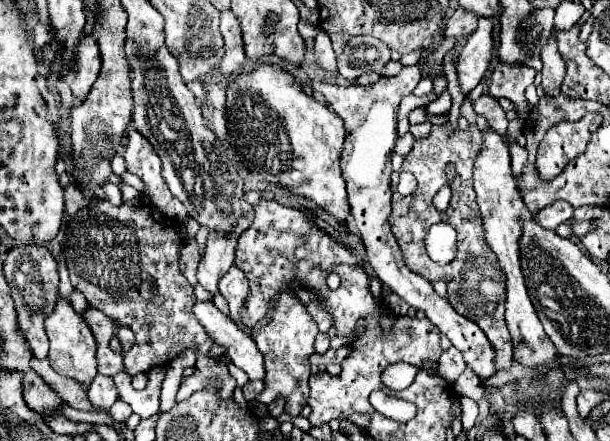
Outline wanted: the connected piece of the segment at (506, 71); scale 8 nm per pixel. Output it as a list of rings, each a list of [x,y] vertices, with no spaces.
[[[497,63],[491,73],[489,93],[493,97],[507,97],[517,105],[517,113],[523,115],[527,109],[525,89],[533,83],[535,71],[533,67],[513,67],[513,63]]]

